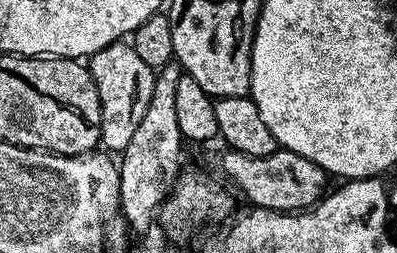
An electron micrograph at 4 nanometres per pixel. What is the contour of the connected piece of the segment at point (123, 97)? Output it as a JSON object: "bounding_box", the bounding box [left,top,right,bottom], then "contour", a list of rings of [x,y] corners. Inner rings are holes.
{"bounding_box":[89,40,156,152],"contour":[[[120,40],[109,44],[105,48],[101,48],[101,52],[90,55],[89,69],[93,80],[97,84],[97,92],[101,96],[101,136],[99,137],[102,149],[107,152],[122,152],[129,144],[129,139],[133,137],[133,132],[137,128],[137,124],[141,124],[141,116],[145,116],[145,108],[149,108],[149,96],[153,96],[153,84],[155,83],[156,71],[149,68],[149,64],[145,64],[145,60],[141,60],[141,56],[137,56],[137,52],[126,41]]]}

